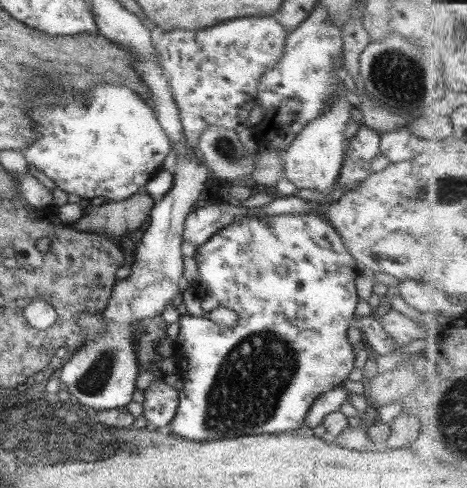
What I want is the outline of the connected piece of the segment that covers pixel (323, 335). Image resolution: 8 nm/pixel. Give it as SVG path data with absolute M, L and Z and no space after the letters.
M311 209L306 213L299 214L282 214L275 216L260 216L260 217L241 217L223 228L220 228L215 234L212 234L201 246L195 247L195 254L193 260L195 261L197 272L199 274L199 279L197 284L194 286L195 296L201 301L202 314L209 312L217 307L225 307L232 310L237 314L237 322L233 328L223 328L222 326L217 326L214 322L211 322L208 318L203 315L199 317L183 316L178 320L178 333L175 336L176 340L176 351L174 355L174 365L177 368L177 373L182 380L183 388L178 392L178 405L176 408L176 413L174 414L171 424L171 432L178 437L185 440L195 441L195 440L217 440L217 438L237 438L247 436L247 435L257 435L257 434L279 434L288 433L298 428L305 426L304 420L306 419L306 414L308 413L309 407L313 404L315 398L317 398L321 393L327 392L328 390L333 390L333 388L340 386L341 382L347 380L346 376L348 372L353 368L354 361L354 351L353 346L347 342L347 332L350 327L350 322L354 319L354 308L358 302L358 297L356 296L356 288L354 285L354 280L357 278L360 267L357 266L352 254L343 246L343 241L339 236L339 233L326 221L326 218L317 211Z

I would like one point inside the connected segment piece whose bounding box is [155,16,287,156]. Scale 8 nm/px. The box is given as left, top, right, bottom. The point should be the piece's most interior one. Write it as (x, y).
(213, 74)

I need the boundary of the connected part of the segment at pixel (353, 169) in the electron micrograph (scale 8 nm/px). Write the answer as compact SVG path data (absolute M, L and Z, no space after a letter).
M362 122L345 144L343 166L336 180L345 192L357 188L370 175L371 162L379 156L380 135Z

